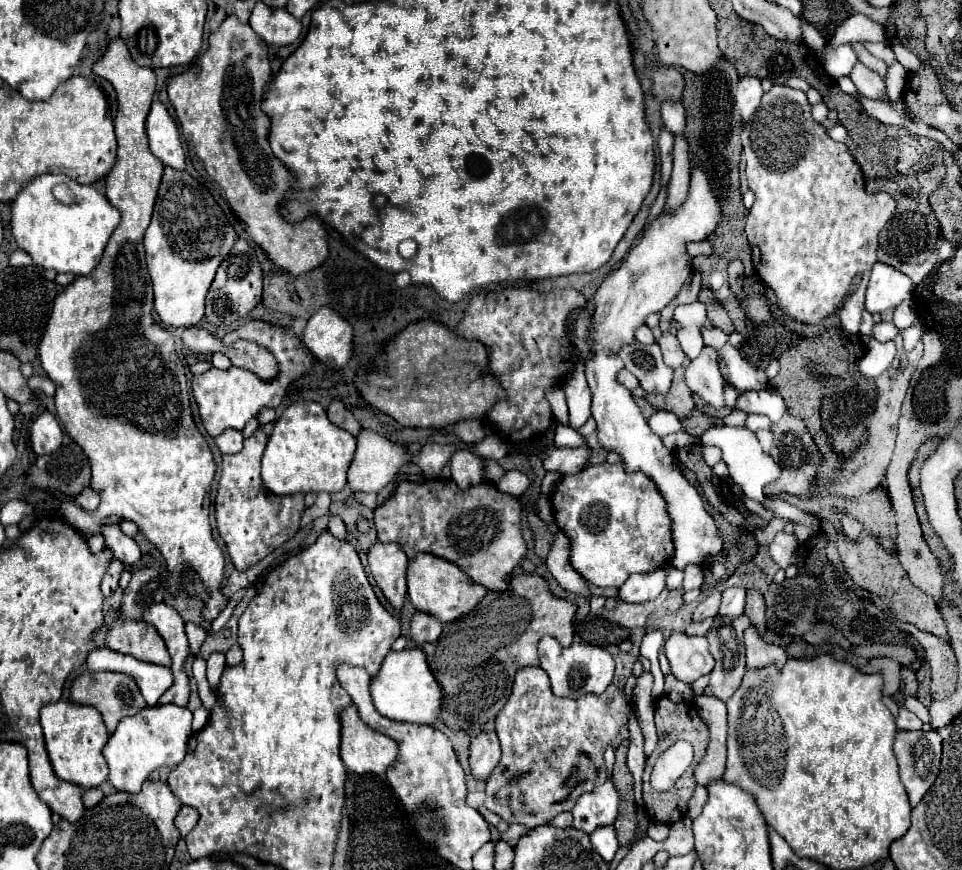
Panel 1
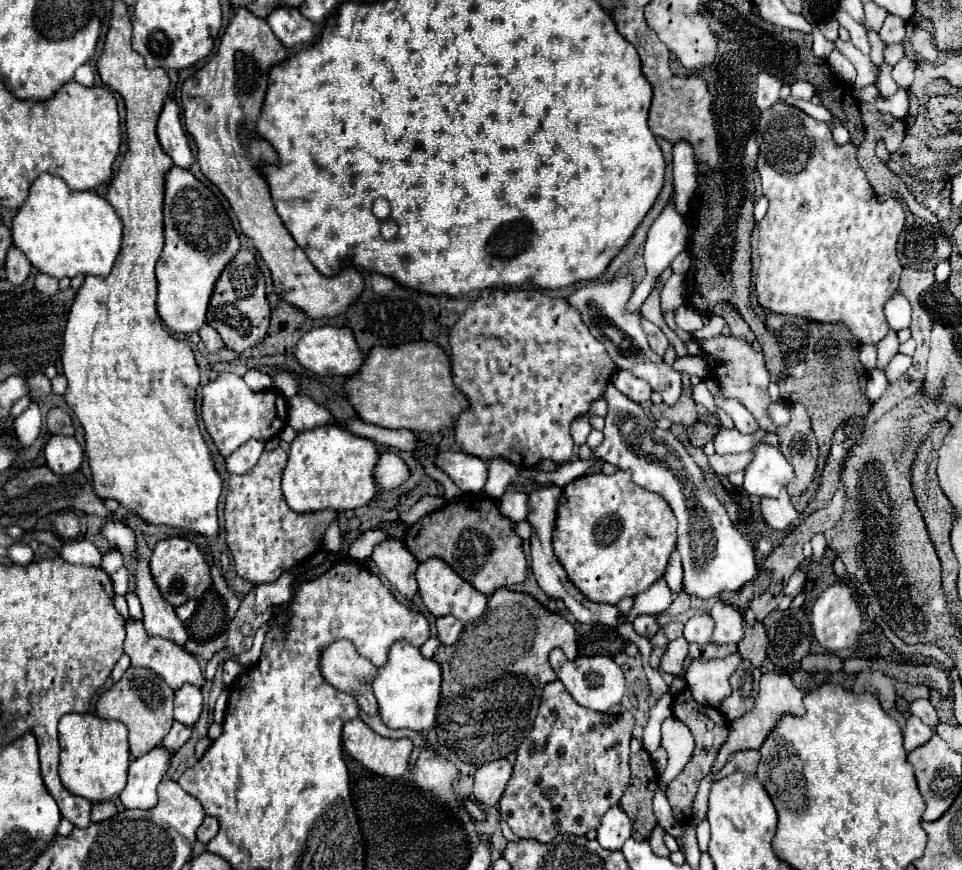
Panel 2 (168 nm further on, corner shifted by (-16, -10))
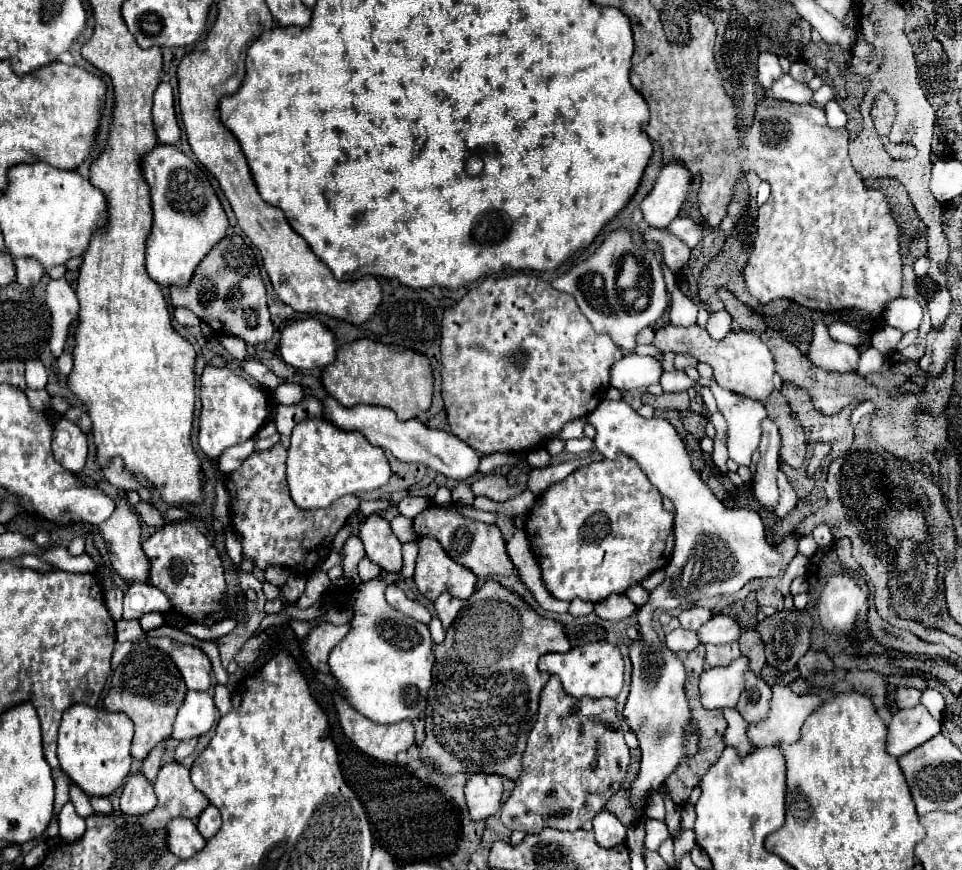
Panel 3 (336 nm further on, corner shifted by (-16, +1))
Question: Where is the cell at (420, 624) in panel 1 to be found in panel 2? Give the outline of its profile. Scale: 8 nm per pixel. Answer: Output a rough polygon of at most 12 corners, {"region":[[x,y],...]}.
{"region":[[454,616],[436,620],[438,640],[454,644],[460,634],[460,620]]}

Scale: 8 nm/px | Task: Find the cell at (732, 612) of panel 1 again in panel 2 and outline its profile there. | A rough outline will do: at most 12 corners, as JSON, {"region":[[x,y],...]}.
{"region":[[716,602],[712,642],[740,642],[744,618],[736,608]]}

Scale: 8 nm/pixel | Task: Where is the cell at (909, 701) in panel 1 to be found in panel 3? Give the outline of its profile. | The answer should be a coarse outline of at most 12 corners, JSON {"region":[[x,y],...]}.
{"region":[[896,687],[898,709],[920,703],[922,691]]}

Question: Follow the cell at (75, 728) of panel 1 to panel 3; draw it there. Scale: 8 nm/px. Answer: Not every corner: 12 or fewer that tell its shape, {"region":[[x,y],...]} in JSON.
{"region":[[88,705],[64,711],[62,771],[90,797],[130,773],[134,725]]}

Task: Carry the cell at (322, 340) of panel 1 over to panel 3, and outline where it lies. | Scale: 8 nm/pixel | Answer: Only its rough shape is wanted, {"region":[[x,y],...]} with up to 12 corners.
{"region":[[318,319],[280,333],[280,355],[296,369],[336,359],[334,335]]}

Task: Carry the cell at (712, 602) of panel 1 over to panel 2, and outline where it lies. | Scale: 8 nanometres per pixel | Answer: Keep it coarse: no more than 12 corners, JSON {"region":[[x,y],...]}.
{"region":[[696,614],[684,626],[684,638],[698,644],[710,642],[714,620]]}

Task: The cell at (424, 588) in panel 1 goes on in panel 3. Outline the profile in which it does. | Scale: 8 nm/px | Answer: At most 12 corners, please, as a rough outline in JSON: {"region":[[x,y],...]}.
{"region":[[418,537],[414,583],[430,601],[468,599],[476,575]]}

